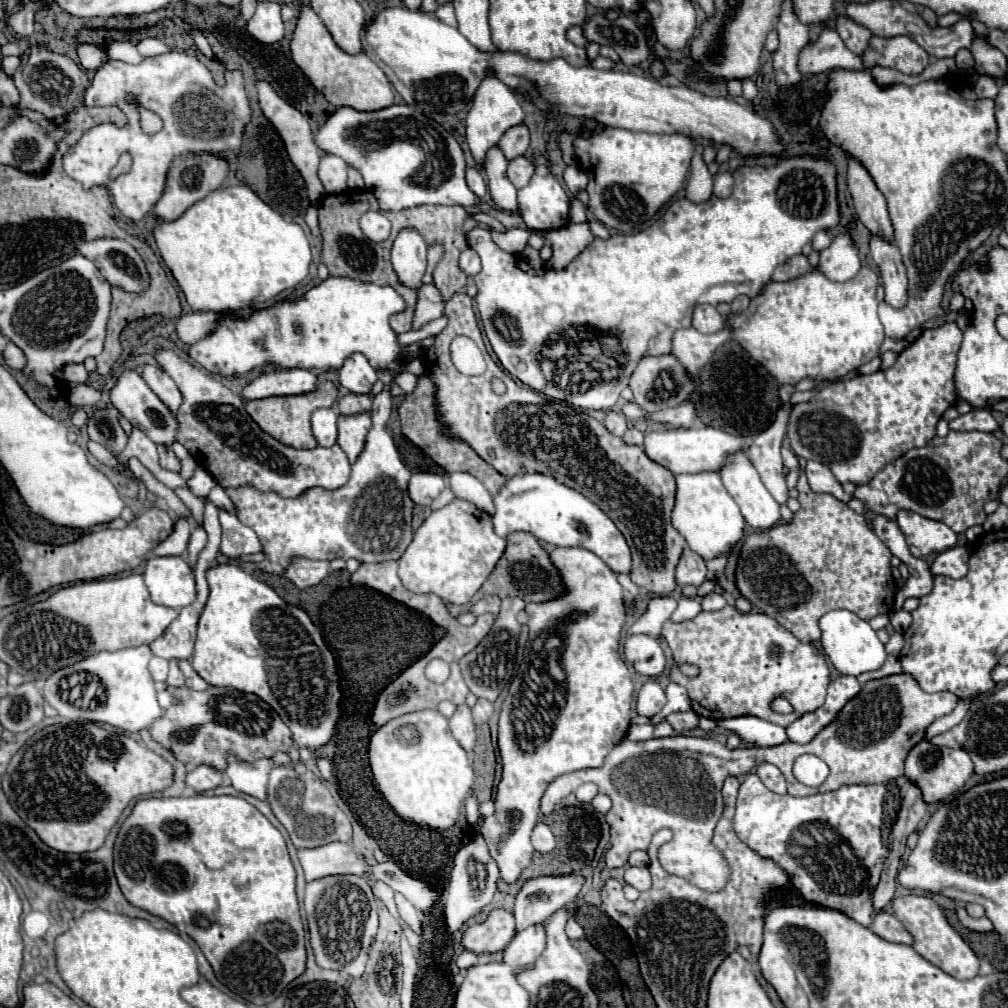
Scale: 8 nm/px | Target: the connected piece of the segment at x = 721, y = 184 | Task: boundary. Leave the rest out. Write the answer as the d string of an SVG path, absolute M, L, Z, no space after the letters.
M718 173L714 177L714 195L716 197L728 197L732 193L732 175L730 173Z

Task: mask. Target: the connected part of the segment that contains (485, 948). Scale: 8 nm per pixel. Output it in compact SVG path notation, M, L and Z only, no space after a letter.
M494 909L484 923L464 931L462 945L474 953L496 953L510 943L514 931L514 915L504 909Z

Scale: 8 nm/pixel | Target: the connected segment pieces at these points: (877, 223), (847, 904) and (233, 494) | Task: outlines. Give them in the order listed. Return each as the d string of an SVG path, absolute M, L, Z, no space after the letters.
M854 157L848 159L848 191L852 195L858 219L868 227L868 231L872 235L884 235L884 239L892 239L894 229L888 217L886 199L866 167Z
M750 773L742 783L736 799L734 831L742 843L746 843L760 857L778 863L790 877L792 885L810 903L836 909L856 923L868 927L872 923L872 891L880 881L880 871L888 849L882 845L882 811L884 811L884 785L848 785L834 793L816 793L810 797L792 797L772 793Z
M380 369L378 371L378 379L384 383L384 391L374 395L374 403L370 409L372 427L366 435L366 443L364 443L362 453L358 455L358 459L352 465L352 473L350 473L350 479L346 485L342 485L334 491L322 489L322 487L312 487L296 497L282 497L274 491L264 493L252 485L224 489L226 495L232 499L232 503L236 505L238 519L256 531L268 561L278 563L278 565L282 565L282 569L286 569L292 563L292 559L296 559L296 557L306 557L306 559L338 559L338 557L342 557L342 559L358 559L362 563L380 563L380 561L402 557L402 553L406 551L406 547L412 541L414 503L408 495L408 479L412 473L402 463L398 449L392 441L392 435L388 431L388 423L386 423L392 415L390 387L394 385L394 379L400 373L402 373L402 369L398 369L398 371Z

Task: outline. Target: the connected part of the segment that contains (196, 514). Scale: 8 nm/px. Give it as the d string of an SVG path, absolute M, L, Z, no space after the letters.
M176 489L176 495L180 497L180 501L190 509L190 519L192 523L202 523L202 515L204 515L204 501L198 499L196 495L192 495L188 489Z

